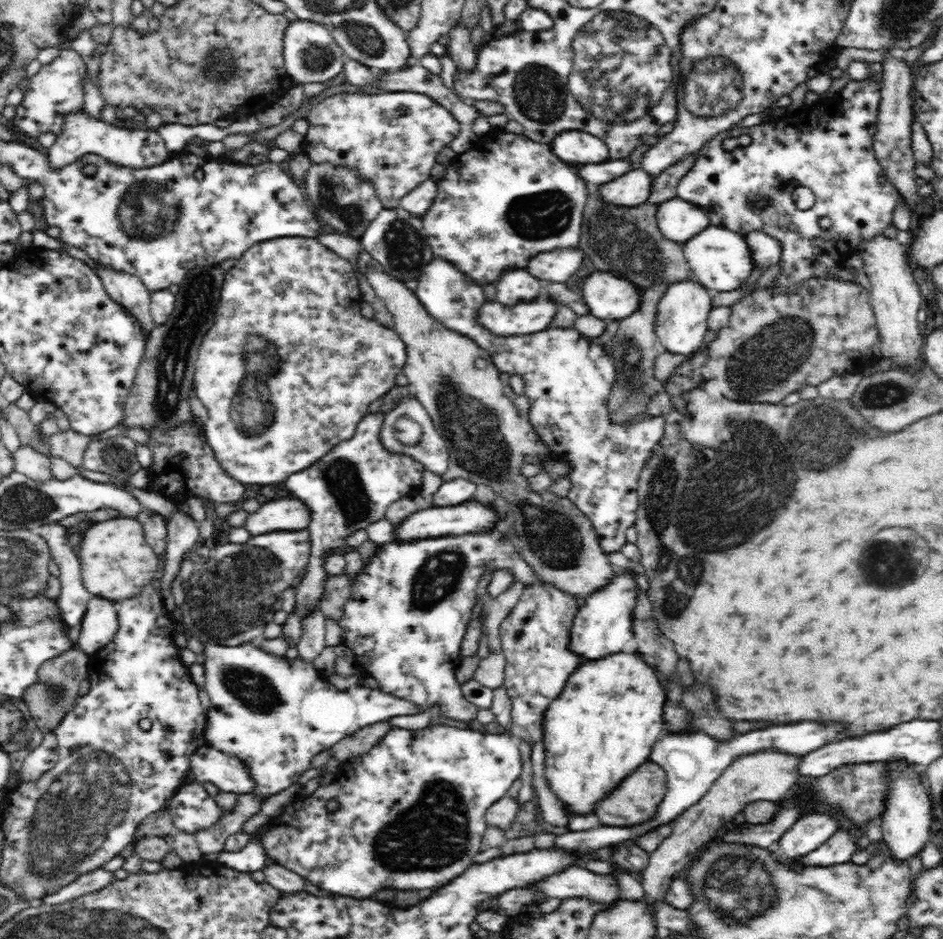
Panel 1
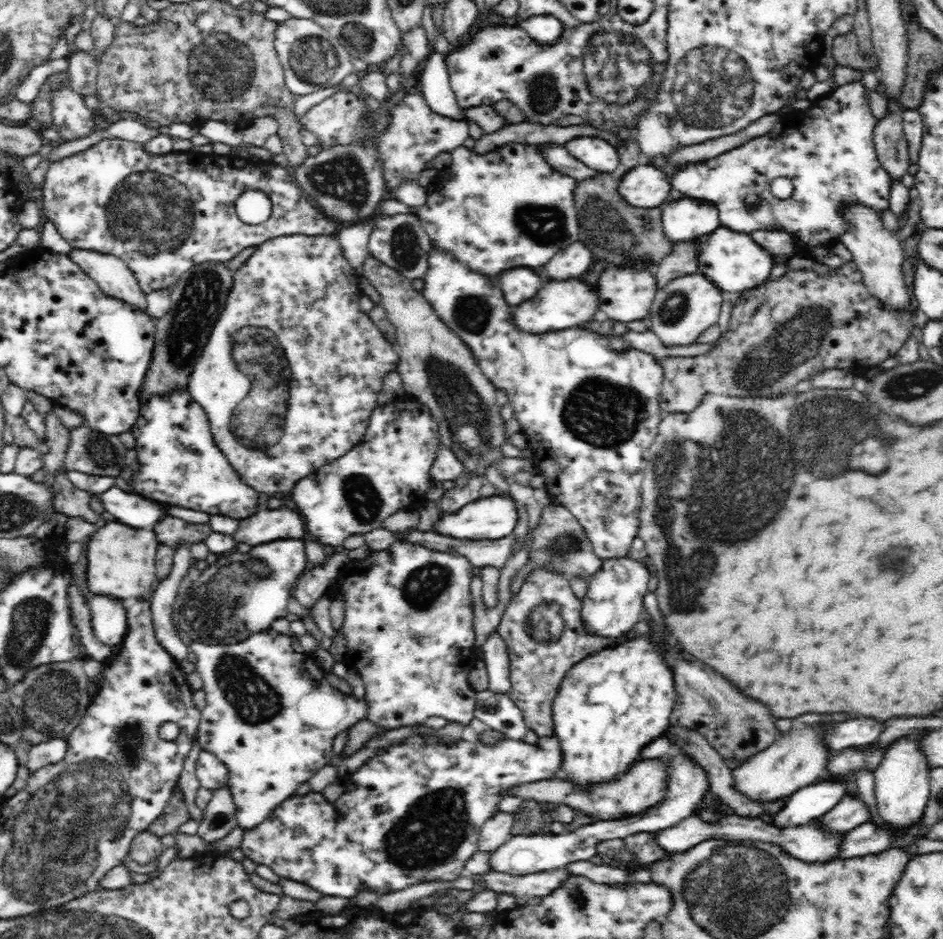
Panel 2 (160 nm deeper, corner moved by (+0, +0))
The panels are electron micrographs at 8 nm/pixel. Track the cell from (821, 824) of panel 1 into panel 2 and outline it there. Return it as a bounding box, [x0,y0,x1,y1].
[816,794,870,833]

